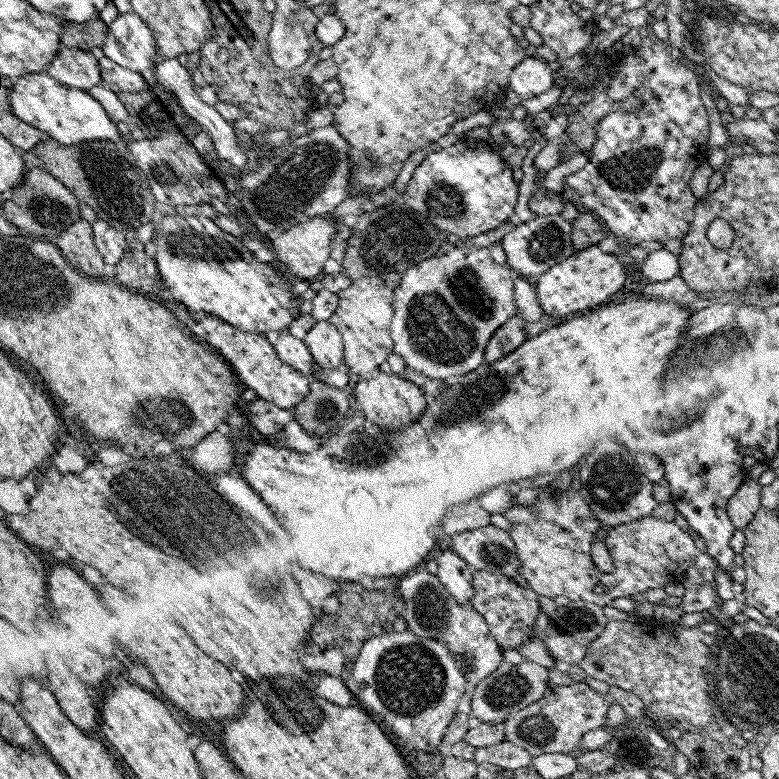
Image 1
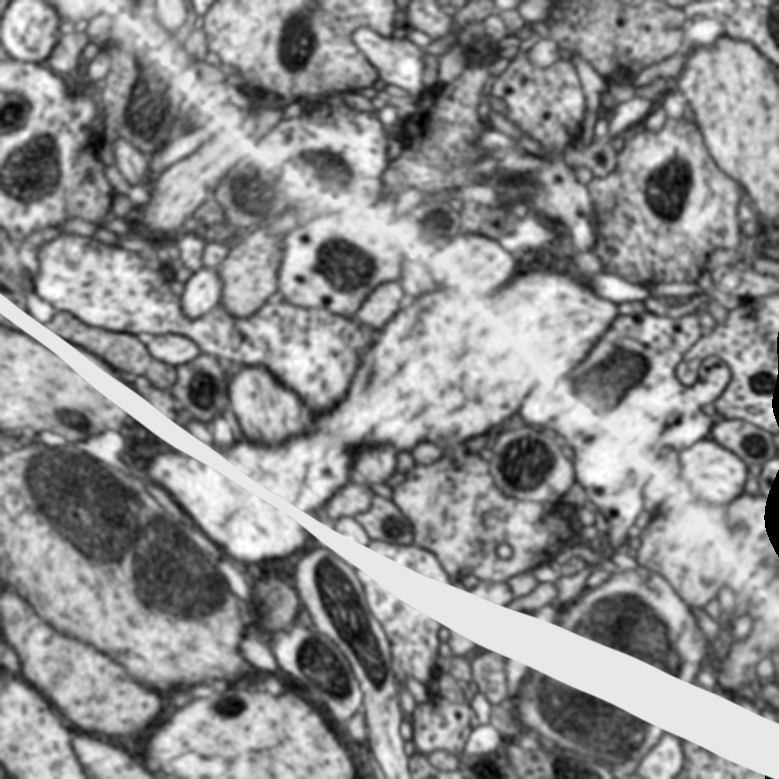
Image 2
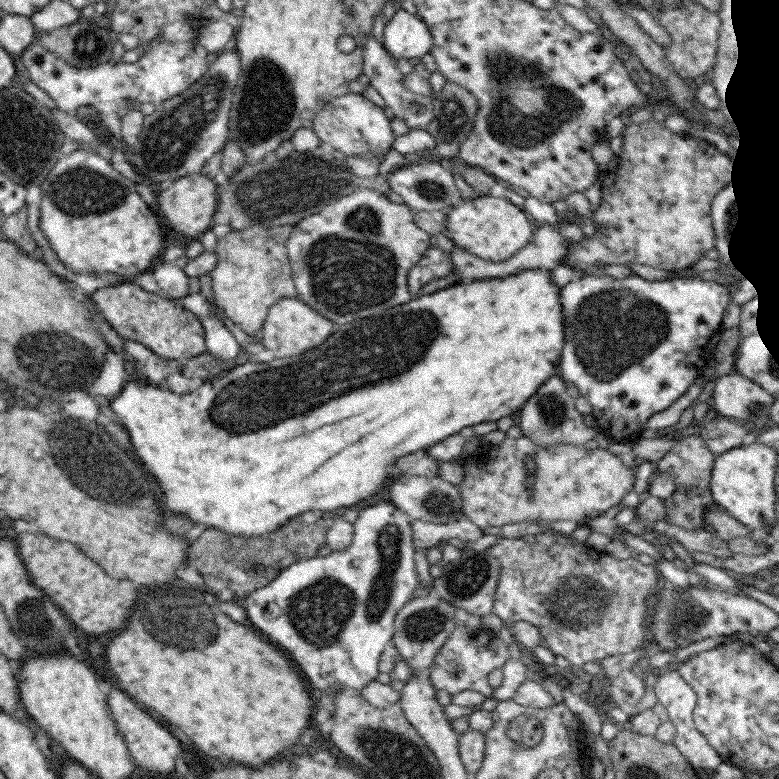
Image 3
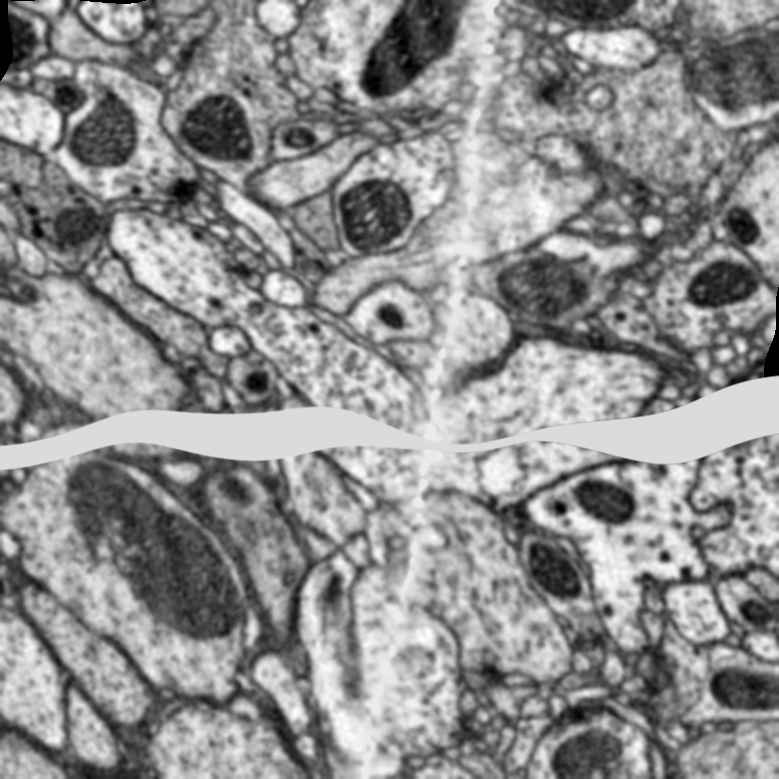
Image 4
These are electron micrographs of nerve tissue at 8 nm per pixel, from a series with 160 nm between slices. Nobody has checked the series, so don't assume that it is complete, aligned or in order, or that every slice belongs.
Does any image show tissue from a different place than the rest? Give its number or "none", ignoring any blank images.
none

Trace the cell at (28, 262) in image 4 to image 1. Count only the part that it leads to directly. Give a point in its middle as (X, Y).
(110, 242)

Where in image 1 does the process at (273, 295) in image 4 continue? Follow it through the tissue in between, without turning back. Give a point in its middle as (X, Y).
(325, 344)

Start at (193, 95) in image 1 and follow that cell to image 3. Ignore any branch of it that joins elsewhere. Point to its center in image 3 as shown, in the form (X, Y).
(57, 15)

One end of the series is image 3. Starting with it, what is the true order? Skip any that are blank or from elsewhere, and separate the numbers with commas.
3, 1, 2, 4

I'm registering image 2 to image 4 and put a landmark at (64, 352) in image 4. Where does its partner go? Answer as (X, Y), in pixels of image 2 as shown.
(33, 397)

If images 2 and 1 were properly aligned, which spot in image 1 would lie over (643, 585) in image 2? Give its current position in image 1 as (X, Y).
(751, 622)

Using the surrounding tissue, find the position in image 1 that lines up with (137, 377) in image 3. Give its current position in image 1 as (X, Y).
(233, 422)

